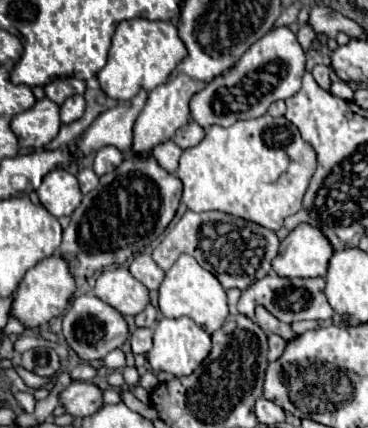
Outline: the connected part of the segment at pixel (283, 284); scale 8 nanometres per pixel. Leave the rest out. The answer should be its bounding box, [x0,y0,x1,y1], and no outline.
[238,275,334,323]

